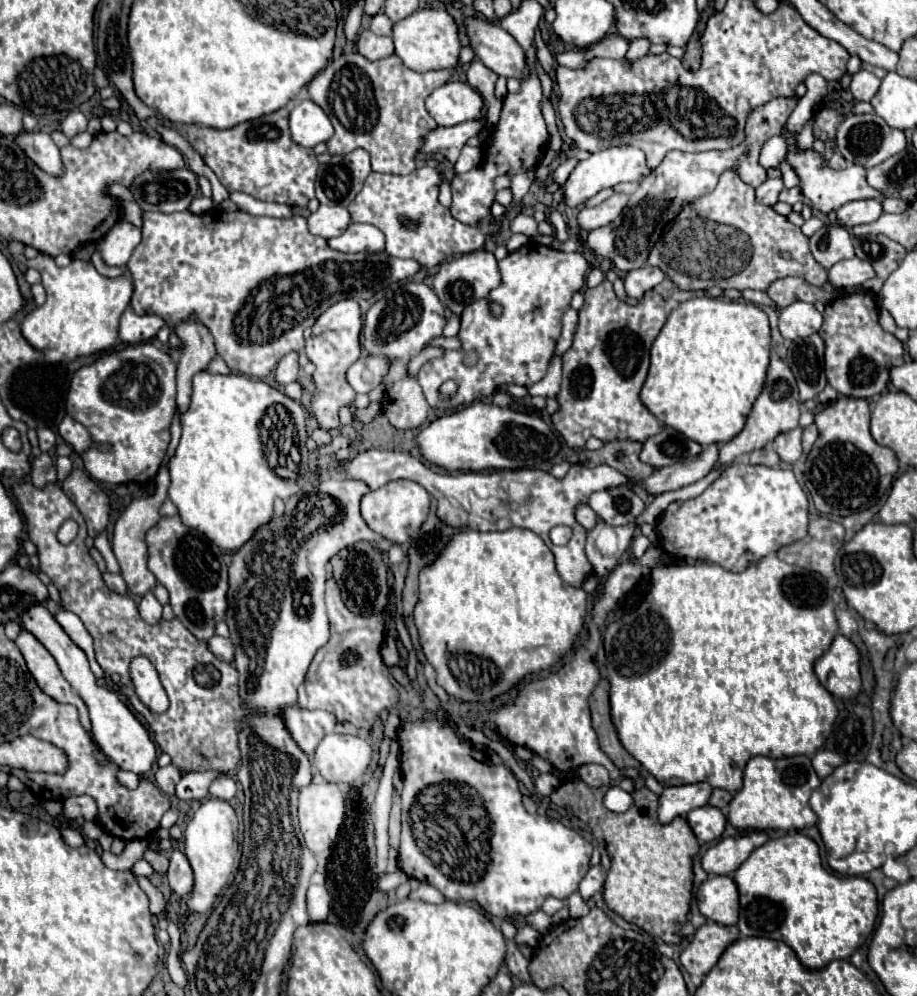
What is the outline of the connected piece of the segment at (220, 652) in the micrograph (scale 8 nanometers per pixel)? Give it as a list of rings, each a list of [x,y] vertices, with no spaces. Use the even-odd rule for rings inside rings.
[[[218,635],[208,639],[208,649],[222,661],[232,661],[232,657],[234,657],[234,645],[228,639],[218,637]]]

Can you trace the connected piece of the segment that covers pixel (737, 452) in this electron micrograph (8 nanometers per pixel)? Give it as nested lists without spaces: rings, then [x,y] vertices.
[[[772,355],[770,357],[770,367],[768,367],[768,375],[766,375],[766,383],[764,383],[764,389],[762,393],[758,395],[748,419],[746,419],[746,425],[744,429],[728,443],[724,443],[720,447],[720,459],[718,459],[718,465],[722,463],[730,463],[734,461],[736,457],[744,455],[744,453],[750,453],[754,449],[762,449],[768,441],[772,441],[778,433],[784,433],[784,431],[790,431],[790,429],[796,429],[798,427],[798,417],[800,417],[800,411],[798,411],[798,389],[796,389],[796,379],[792,375],[792,371],[788,369],[788,365]]]

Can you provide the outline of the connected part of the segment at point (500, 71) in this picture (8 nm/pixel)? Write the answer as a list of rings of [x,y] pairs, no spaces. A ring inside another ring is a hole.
[[[464,17],[462,25],[470,39],[470,47],[488,69],[506,79],[522,79],[526,75],[524,51],[508,31],[480,17]]]

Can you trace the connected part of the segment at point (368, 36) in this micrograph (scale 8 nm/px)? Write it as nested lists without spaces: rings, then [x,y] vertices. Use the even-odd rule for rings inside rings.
[[[364,29],[364,31],[360,31],[360,35],[356,39],[356,51],[362,53],[366,59],[376,61],[376,59],[392,55],[394,43],[392,43],[392,37],[374,35],[370,29]]]

